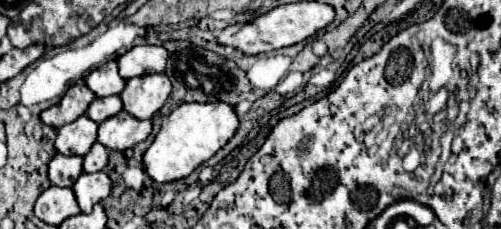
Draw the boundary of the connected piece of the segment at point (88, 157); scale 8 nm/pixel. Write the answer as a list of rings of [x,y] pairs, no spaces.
[[[94,143],[92,149],[84,155],[84,171],[86,173],[96,173],[96,171],[102,171],[108,163],[108,153],[106,153],[106,147],[100,145],[100,143]]]

